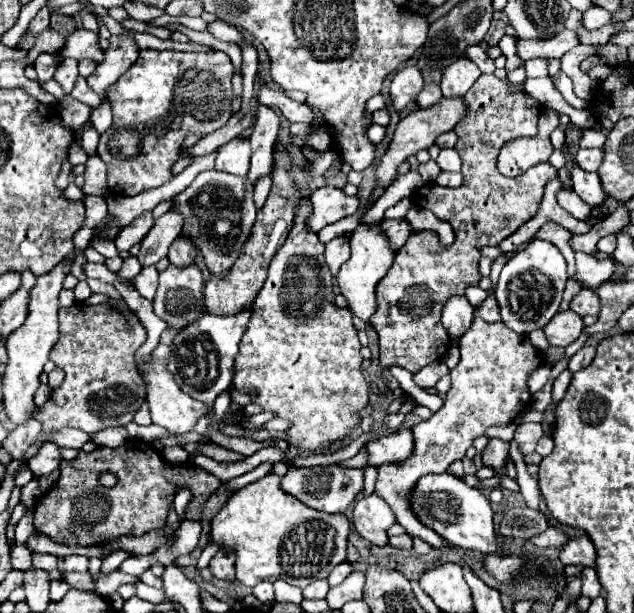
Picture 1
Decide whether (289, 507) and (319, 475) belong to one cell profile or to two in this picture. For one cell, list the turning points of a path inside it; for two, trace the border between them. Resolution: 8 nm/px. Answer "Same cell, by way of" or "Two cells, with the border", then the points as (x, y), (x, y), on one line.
Two cells, with the border (282, 477), (280, 485), (283, 492), (290, 494), (299, 502), (305, 504), (305, 506), (329, 514), (343, 513)

